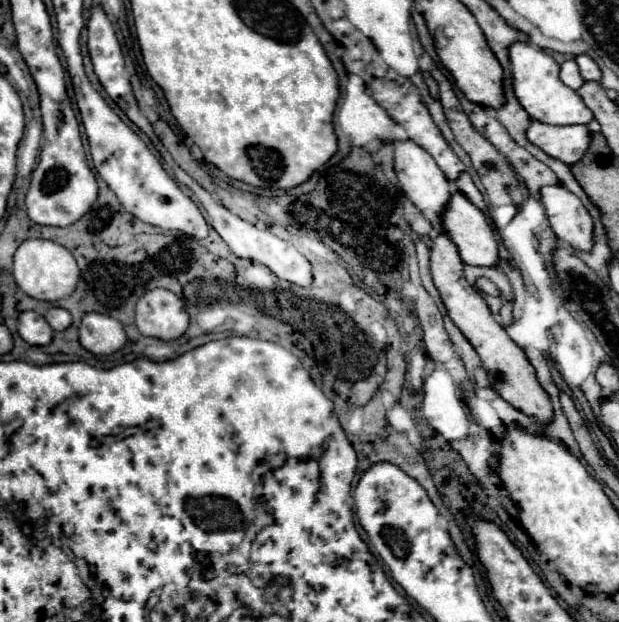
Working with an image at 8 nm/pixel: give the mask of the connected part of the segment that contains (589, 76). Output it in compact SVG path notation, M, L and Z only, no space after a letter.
M580 54L580 56L574 56L574 60L576 60L576 64L580 68L580 76L584 80L596 80L596 82L600 80L600 68L598 68L598 64L590 56Z

